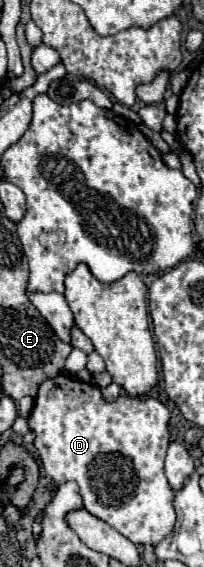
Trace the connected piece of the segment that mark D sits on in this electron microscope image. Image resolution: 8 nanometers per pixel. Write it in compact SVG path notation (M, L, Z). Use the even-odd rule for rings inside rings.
M59 373L55 379L41 383L35 407L29 415L29 427L37 435L33 447L43 461L47 475L59 485L65 481L79 483L83 505L91 515L109 523L135 545L157 545L173 531L175 493L171 491L163 471L165 449L169 445L169 411L163 403L147 395L119 395L115 403L107 403L97 385Z

